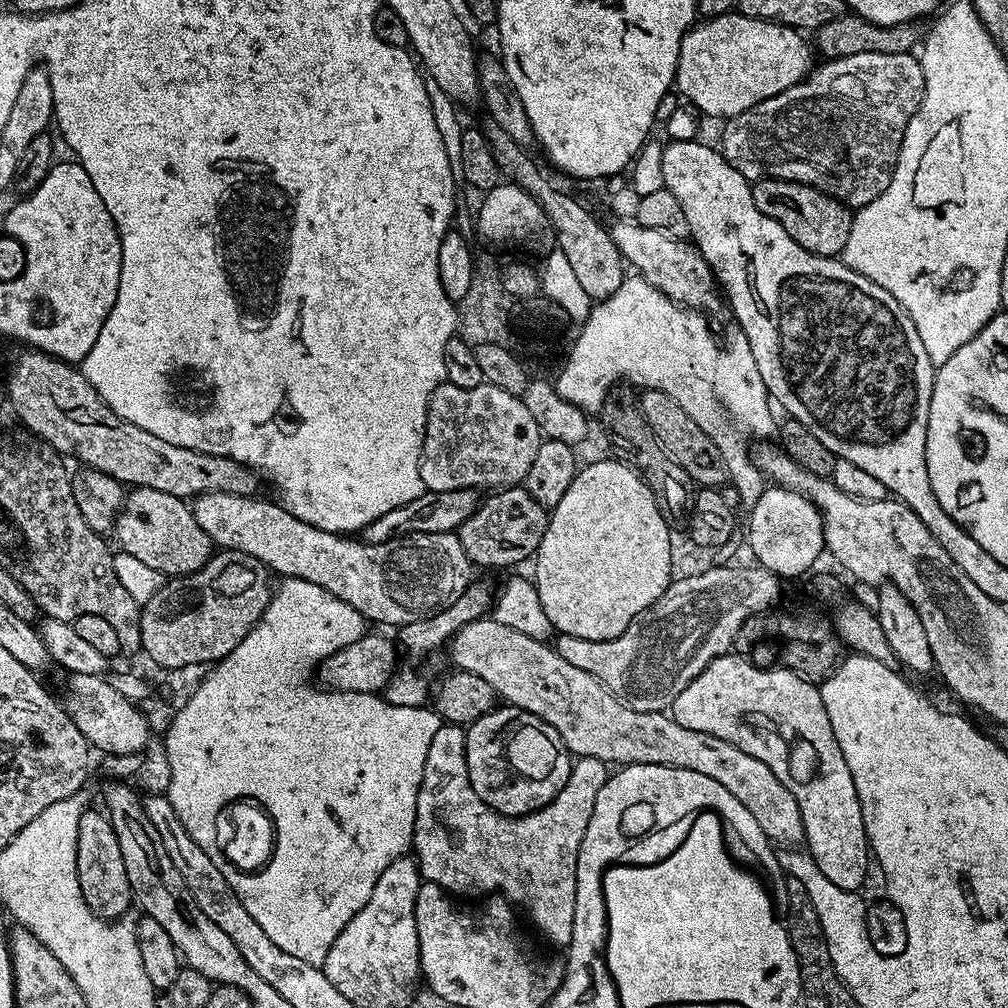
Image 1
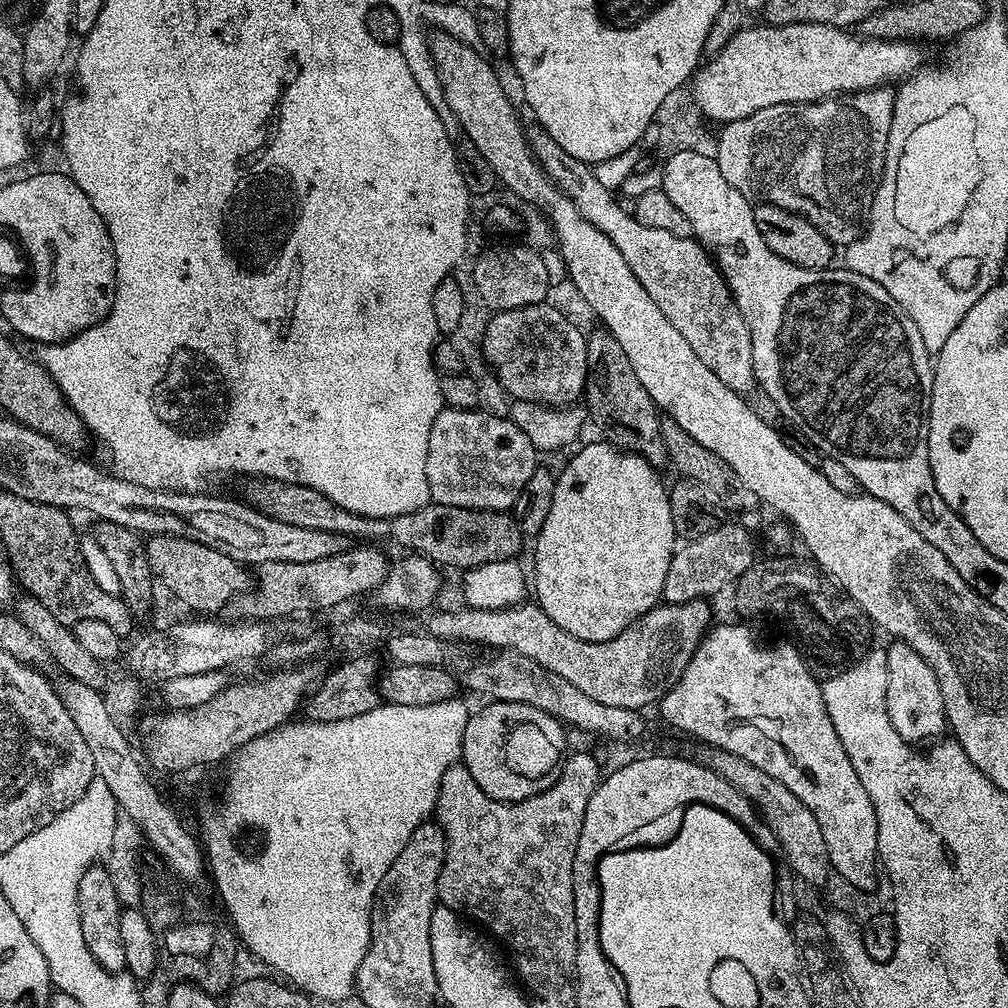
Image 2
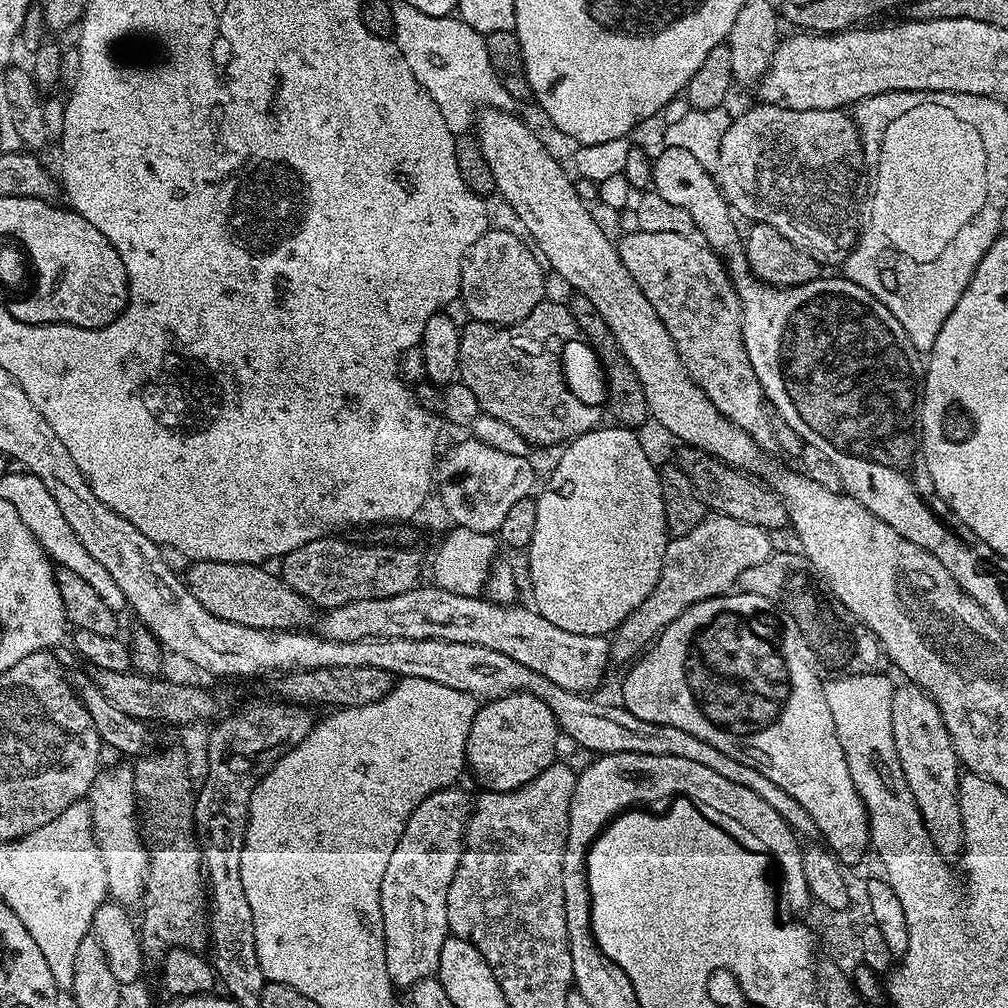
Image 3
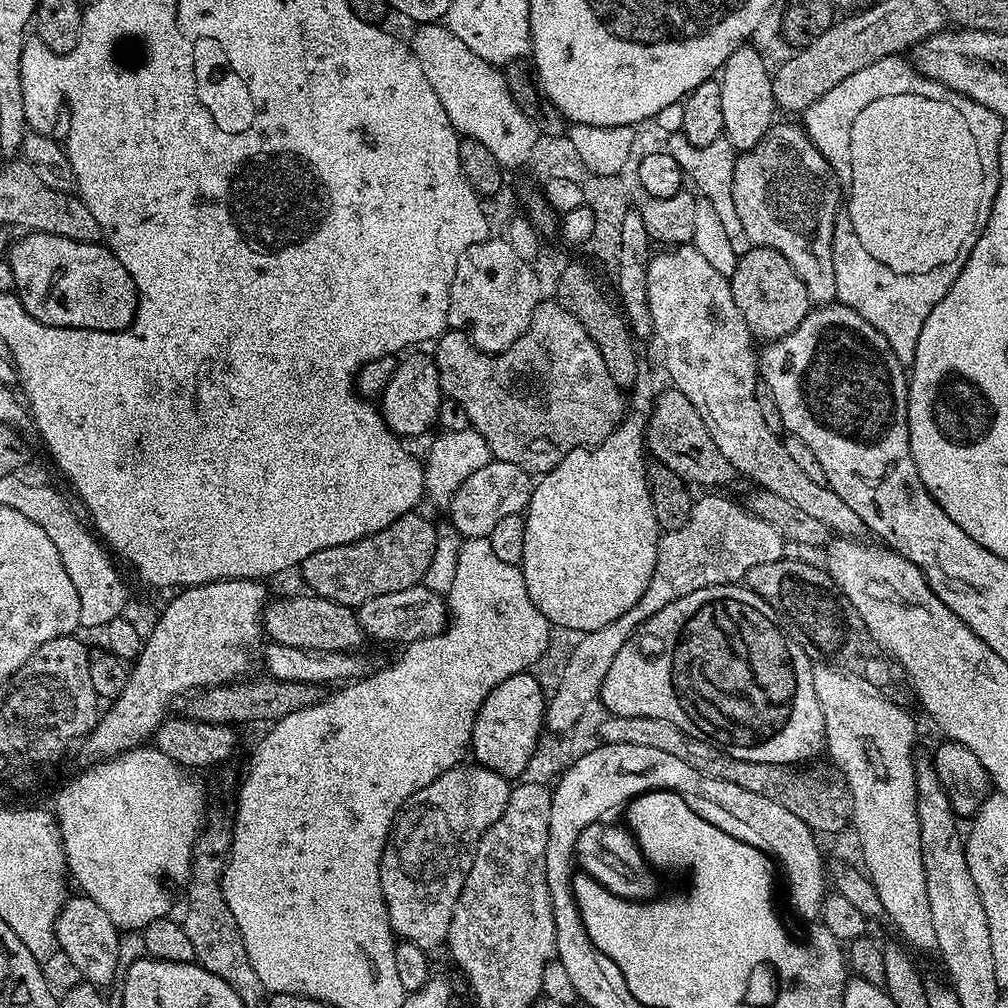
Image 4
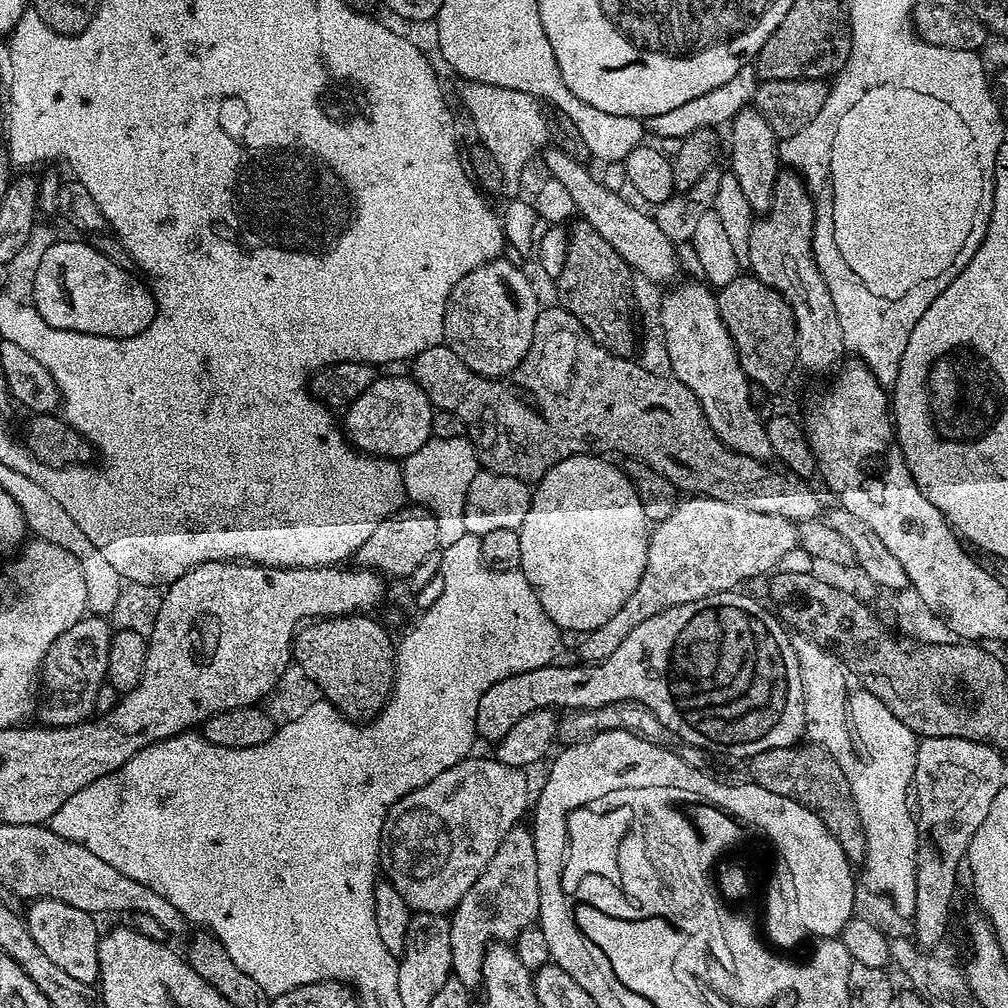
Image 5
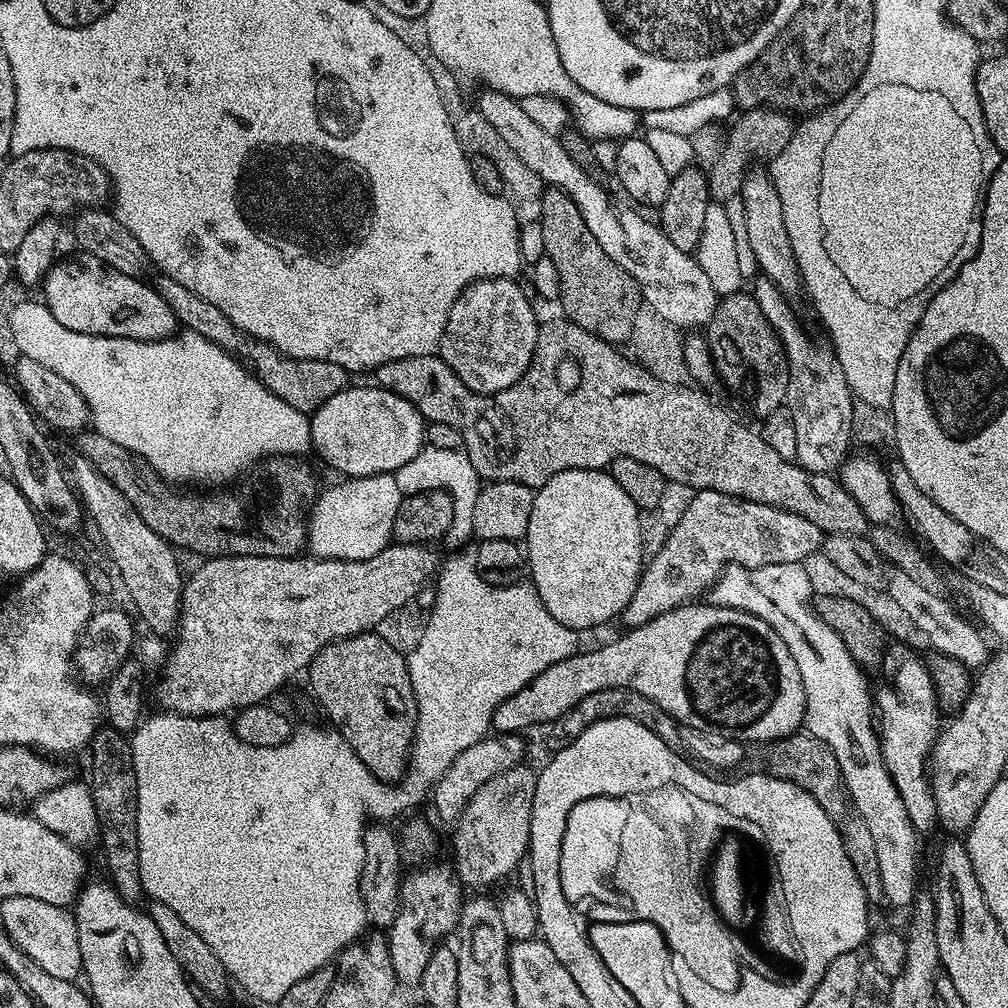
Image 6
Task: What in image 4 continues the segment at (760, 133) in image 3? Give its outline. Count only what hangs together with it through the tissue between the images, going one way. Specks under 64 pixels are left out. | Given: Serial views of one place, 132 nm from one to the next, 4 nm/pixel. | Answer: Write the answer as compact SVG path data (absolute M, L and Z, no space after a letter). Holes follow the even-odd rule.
M773 123L768 133L756 143L753 148L741 151L736 158L733 174L733 200L735 209L738 212L738 218L742 218L742 227L746 230L746 235L752 246L758 248L769 248L770 250L778 250L778 254L782 254L786 258L786 262L790 262L790 266L794 266L794 270L798 274L798 278L802 278L802 282L808 291L809 301L815 302L817 305L831 304L836 300L836 287L834 286L834 254L832 253L832 243L834 242L834 230L836 229L836 217L842 211L842 188L840 192L840 180L836 177L836 172L832 169L832 164L819 152L817 141L811 140L808 133L804 131L799 123L796 124L780 124Z

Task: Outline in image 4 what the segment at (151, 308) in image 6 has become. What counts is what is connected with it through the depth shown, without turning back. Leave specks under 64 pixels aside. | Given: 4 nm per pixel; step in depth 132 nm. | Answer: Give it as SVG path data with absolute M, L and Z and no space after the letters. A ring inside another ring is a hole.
M33 231L22 236L17 244L15 241L11 245L6 259L14 270L14 291L34 319L55 328L85 328L99 332L122 332L132 325L138 303L134 278L103 243L76 241L74 238Z

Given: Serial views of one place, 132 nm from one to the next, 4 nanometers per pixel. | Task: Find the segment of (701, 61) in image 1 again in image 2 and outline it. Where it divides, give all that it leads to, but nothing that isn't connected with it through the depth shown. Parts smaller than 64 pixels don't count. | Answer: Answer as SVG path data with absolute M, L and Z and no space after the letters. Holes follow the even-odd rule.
M764 22L761 25L761 28L745 26L738 34L734 34L734 38L730 38L730 42L726 42L726 46L722 48L719 54L707 61L709 64L704 62L699 65L698 71L690 84L690 96L692 92L693 97L691 96L691 99L695 106L700 109L702 116L709 121L720 120L721 125L726 125L738 118L750 118L750 114L758 114L758 110L766 110L766 106L809 104L815 100L824 100L828 96L839 96L845 92L861 92L866 88L888 86L893 83L891 80L896 80L895 82L903 81L923 65L920 64L924 60L923 54L920 53L921 45L911 40L866 40L863 36L853 34L843 28L822 26L821 24L769 24Z

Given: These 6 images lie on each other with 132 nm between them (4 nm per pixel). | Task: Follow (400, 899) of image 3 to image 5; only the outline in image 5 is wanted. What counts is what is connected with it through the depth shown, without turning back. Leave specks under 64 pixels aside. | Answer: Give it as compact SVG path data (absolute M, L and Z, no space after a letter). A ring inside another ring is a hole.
M473 755L467 760L450 766L450 770L442 770L442 774L438 774L438 778L434 778L434 782L426 782L426 786L422 786L418 790L406 794L406 798L402 798L397 804L392 805L392 809L388 812L388 817L384 823L384 833L380 839L379 867L382 869L383 879L389 880L394 886L394 890L398 890L398 894L402 894L402 898L406 901L413 913L428 913L430 915L444 916L453 912L458 906L458 902L462 902L466 890L470 890L470 886L474 886L474 882L478 882L478 878L486 870L490 858L494 858L498 846L502 846L502 842L506 838L508 831L511 828L517 827L523 821L520 819L523 818L524 811L527 808L529 811L530 796L528 800L527 776L529 773L523 768L506 766L501 760L495 758L483 760L482 757L475 756Z

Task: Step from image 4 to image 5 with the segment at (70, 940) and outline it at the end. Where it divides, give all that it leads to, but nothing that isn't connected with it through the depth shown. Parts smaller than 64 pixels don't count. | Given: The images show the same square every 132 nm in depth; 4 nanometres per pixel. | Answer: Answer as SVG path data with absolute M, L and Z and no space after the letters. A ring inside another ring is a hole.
M33 900L27 907L26 923L42 954L46 954L46 958L61 970L66 970L66 974L78 978L78 982L95 985L100 975L98 946L101 933L96 932L93 913L78 910L78 906L66 906L66 902L57 900Z

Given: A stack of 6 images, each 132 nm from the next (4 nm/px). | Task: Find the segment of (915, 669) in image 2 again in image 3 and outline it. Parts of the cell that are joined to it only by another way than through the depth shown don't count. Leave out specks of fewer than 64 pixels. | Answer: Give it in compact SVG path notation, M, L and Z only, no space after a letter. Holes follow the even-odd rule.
M900 682L892 689L892 705L890 706L890 726L894 730L894 750L898 750L898 758L902 762L902 774L908 783L910 794L920 811L920 819L928 830L928 837L939 856L959 857L964 851L964 823L960 813L960 778L962 765L956 756L954 746L950 742L950 734L946 730L946 722L942 722L942 714L938 706L914 683Z

